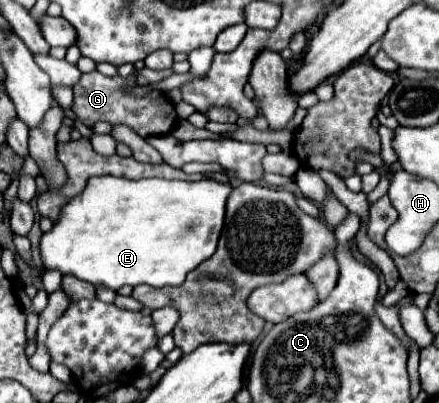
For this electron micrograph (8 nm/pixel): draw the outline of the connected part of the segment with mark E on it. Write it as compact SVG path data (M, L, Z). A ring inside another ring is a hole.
M97 176L89 178L87 188L63 206L59 222L53 230L41 238L41 260L45 268L59 270L61 274L73 274L79 280L91 284L105 284L119 290L125 284L149 284L149 286L175 286L183 284L185 276L195 270L203 260L209 260L217 248L225 224L225 204L233 186L227 182L199 180L181 182L165 178L115 178Z

